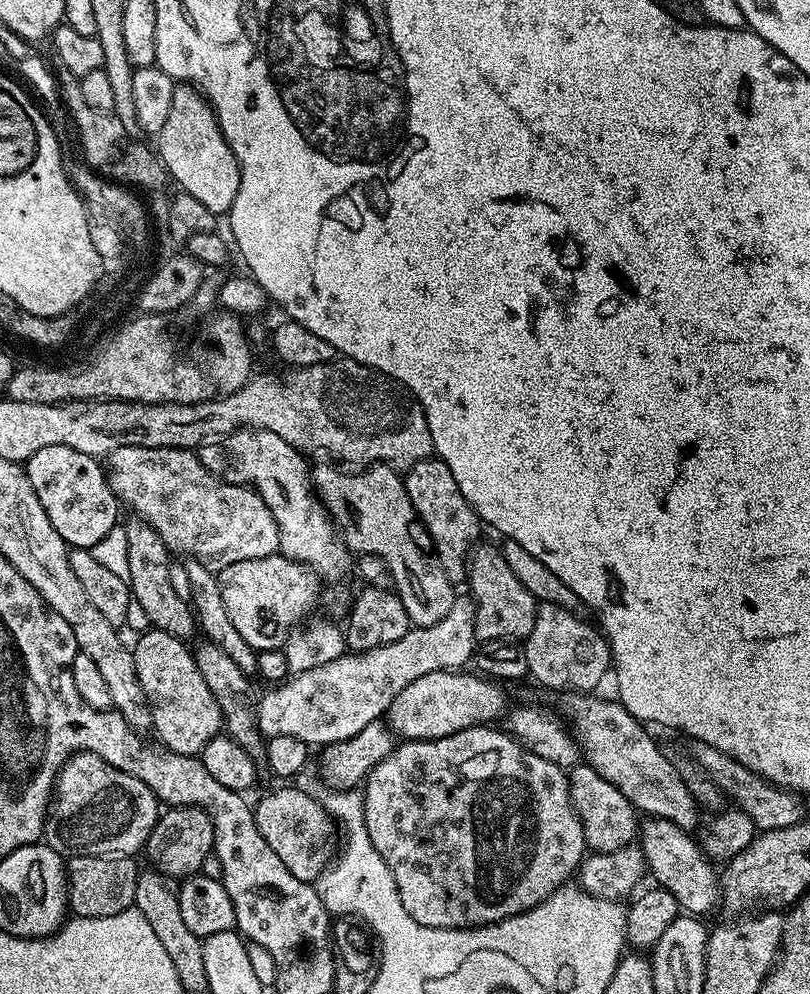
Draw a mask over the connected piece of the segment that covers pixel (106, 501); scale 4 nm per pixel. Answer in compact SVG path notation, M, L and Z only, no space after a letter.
M46 446L26 462L26 471L50 526L66 541L69 549L91 550L110 530L117 527L118 501L108 485L105 465L97 457L70 450L70 446Z

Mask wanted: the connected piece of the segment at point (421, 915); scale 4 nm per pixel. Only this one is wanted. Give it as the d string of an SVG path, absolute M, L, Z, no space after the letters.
M481 726L458 730L458 734L450 734L437 740L405 740L397 743L386 758L382 758L372 767L362 784L364 797L364 825L370 834L370 842L378 854L382 854L382 862L394 874L394 882L398 886L398 894L402 898L402 906L406 906L406 914L414 918L414 922L422 922L422 926L431 928L479 928L486 924L497 924L519 912L529 912L546 898L550 898L559 888L565 887L568 880L573 879L579 869L581 860L586 855L584 831L580 815L574 810L568 777L565 769L554 762L546 762L546 758L538 758L529 748L517 742L507 731L496 729L496 726Z

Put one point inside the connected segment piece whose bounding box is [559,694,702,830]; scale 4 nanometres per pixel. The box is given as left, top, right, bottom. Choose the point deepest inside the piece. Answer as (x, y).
(612, 742)

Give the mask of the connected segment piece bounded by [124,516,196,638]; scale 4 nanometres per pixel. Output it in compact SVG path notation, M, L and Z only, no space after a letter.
M137 516L131 519L129 523L125 523L124 530L128 543L127 581L133 601L142 608L143 614L148 616L151 627L172 636L188 638L188 635L196 630L195 613L189 601L179 598L170 585L171 553L148 523Z

